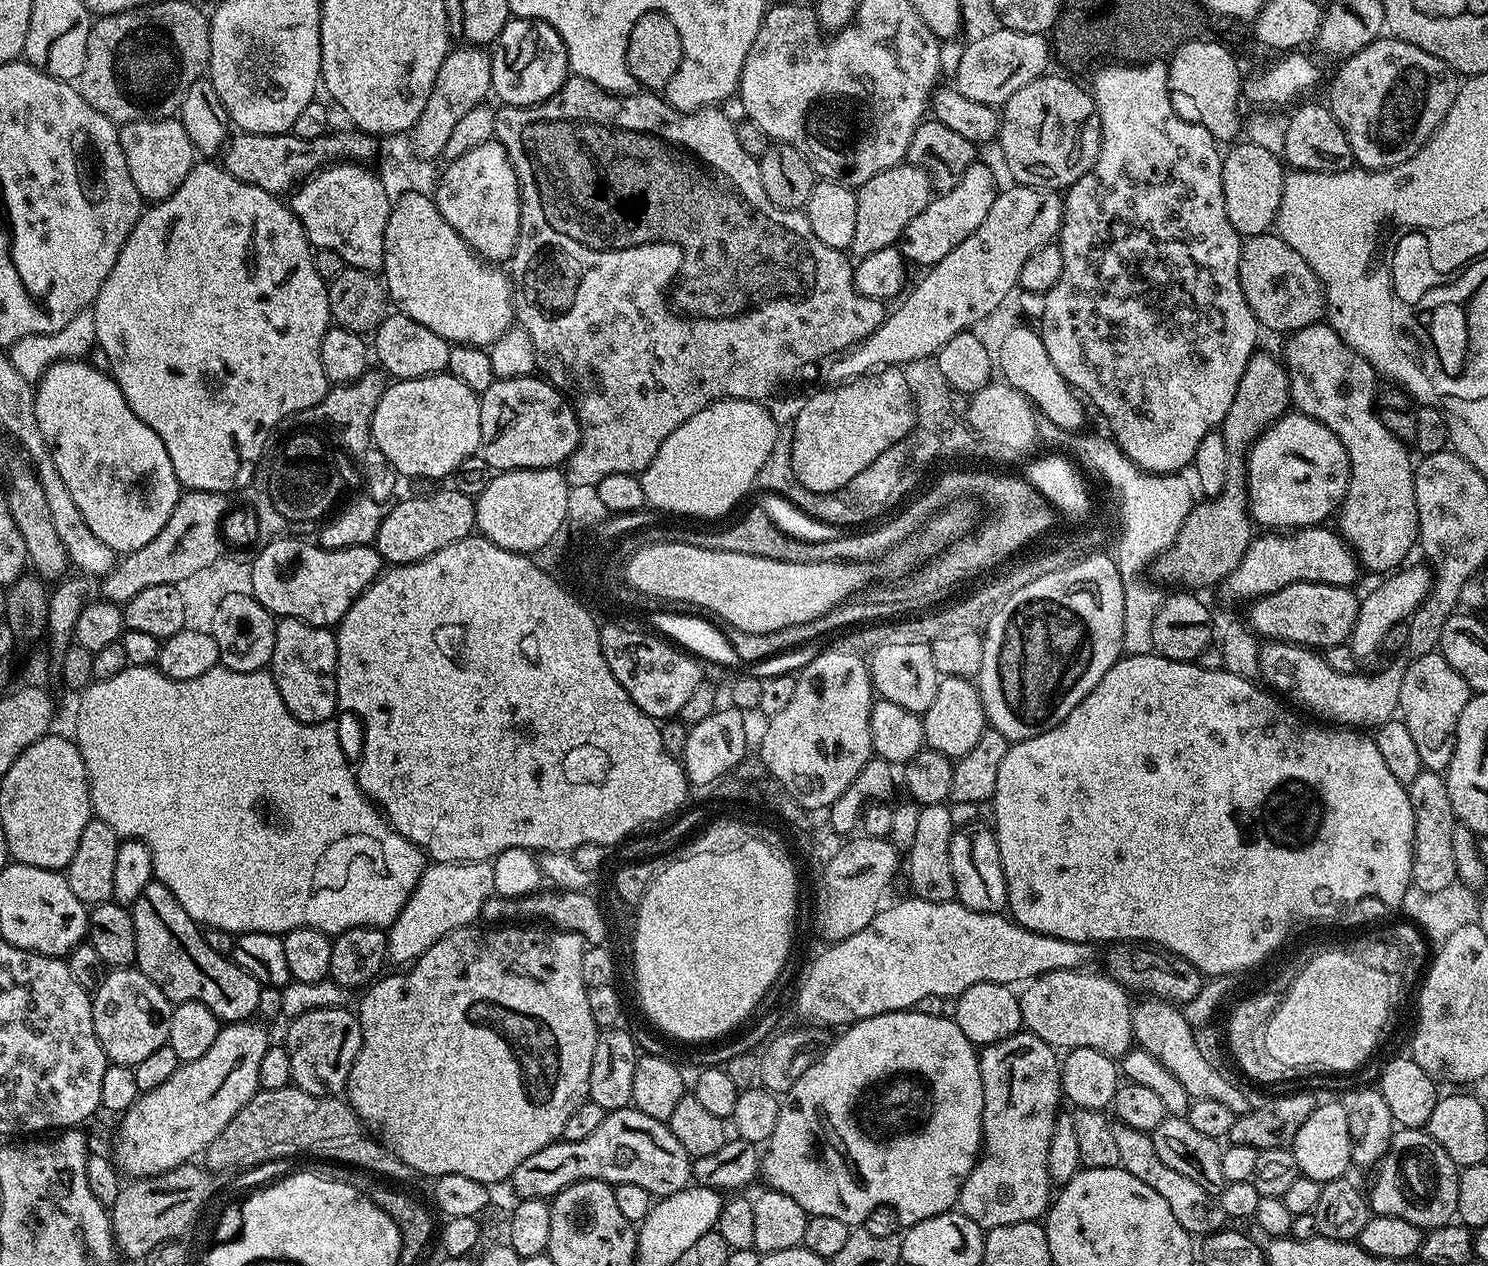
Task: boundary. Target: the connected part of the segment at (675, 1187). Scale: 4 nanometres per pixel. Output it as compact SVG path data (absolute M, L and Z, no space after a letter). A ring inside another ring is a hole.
M629 1106L607 1113L602 1126L587 1138L578 1142L561 1138L538 1150L538 1154L530 1154L526 1162L513 1170L510 1185L520 1200L551 1198L566 1186L583 1180L605 1180L613 1186L634 1182L650 1190L653 1197L663 1198L689 1187L692 1161L693 1157L682 1150L682 1142L674 1138L665 1121Z

